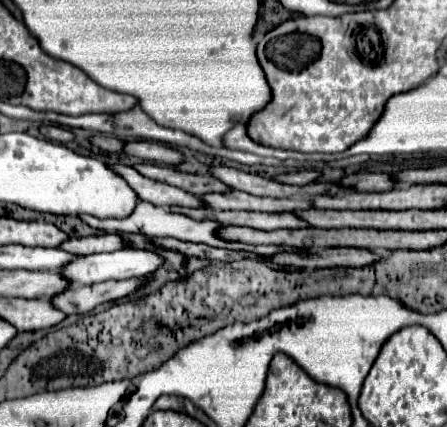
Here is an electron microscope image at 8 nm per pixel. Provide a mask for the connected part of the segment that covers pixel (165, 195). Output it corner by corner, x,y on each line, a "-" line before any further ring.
113,163
113,165
109,165
109,169
115,171
119,177
123,177
141,201
149,201
149,203
153,203
153,201
159,201
159,203
161,201
171,201
171,205
181,205
181,207
201,207
203,205
199,201
199,197
195,197
191,193
185,193
179,187
147,179
147,177
139,175
133,167

